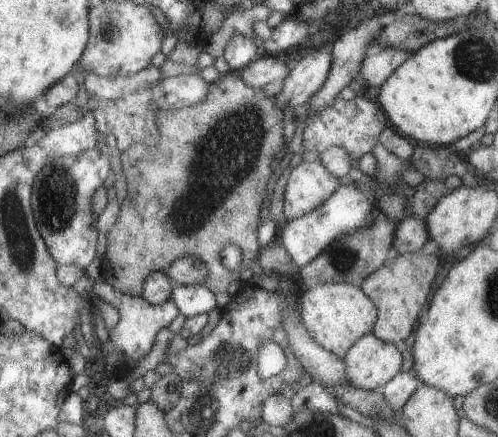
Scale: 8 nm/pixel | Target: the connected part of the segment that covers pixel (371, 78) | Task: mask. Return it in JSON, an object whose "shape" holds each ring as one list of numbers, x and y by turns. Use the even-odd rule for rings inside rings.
{"shape":[[384,47,367,54,361,62,360,70,366,87,381,87,388,77,396,70,405,60,404,52,392,47]]}

